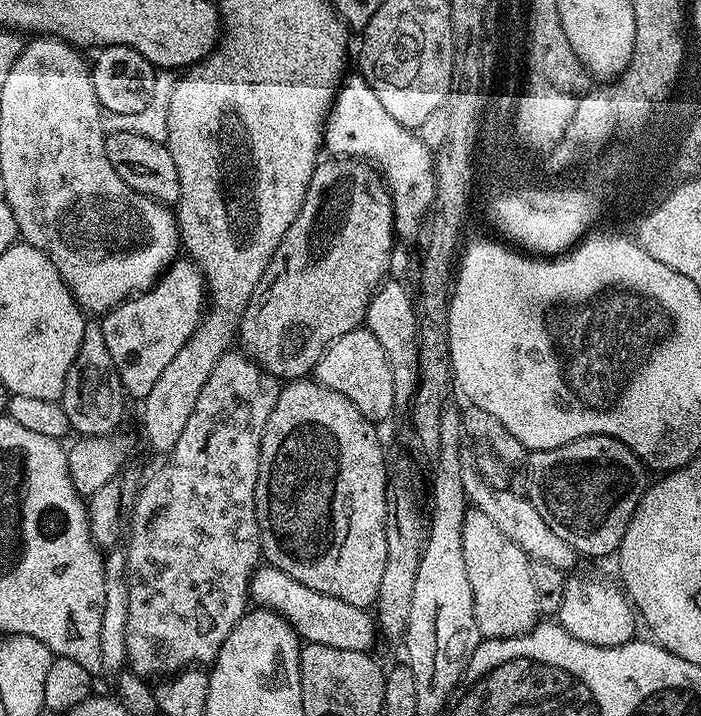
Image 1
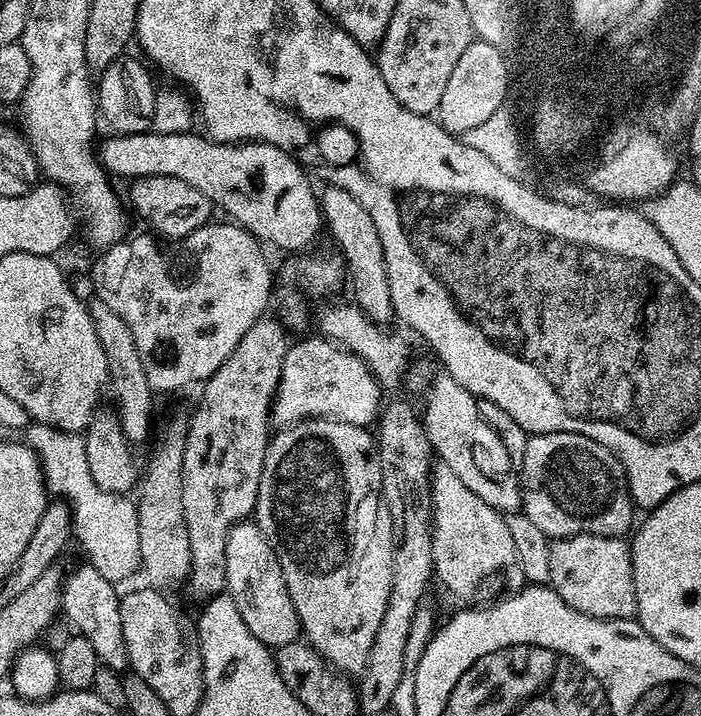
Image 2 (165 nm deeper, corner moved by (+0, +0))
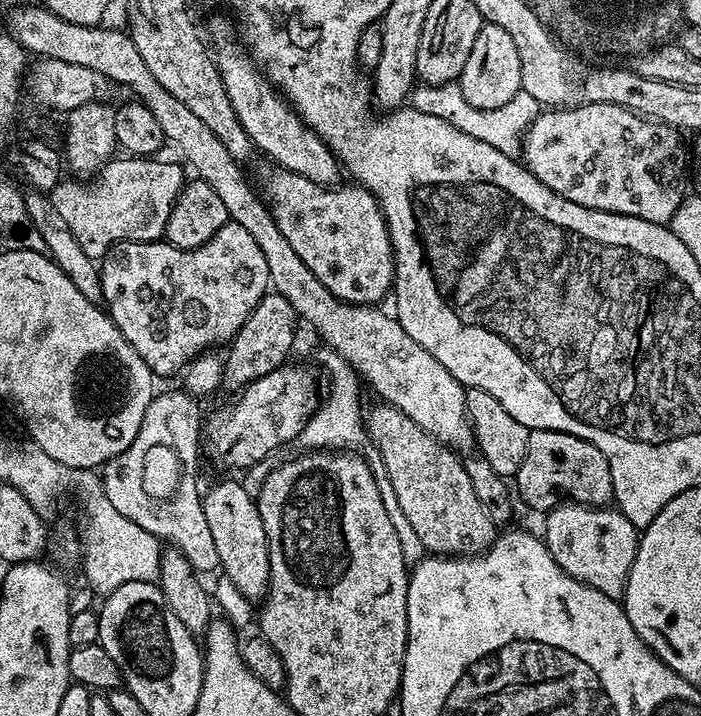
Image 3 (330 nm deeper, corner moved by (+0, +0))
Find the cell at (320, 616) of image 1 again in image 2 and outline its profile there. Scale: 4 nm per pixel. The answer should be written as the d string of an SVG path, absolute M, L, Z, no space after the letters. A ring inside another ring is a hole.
M240 521L227 535L226 580L227 595L234 599L242 622L260 642L275 650L299 639L300 619L290 600L281 564L255 521Z

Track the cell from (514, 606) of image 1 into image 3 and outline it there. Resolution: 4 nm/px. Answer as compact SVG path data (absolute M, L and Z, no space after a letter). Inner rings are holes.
M376 402L372 409L367 409L366 427L372 444L382 454L382 462L386 462L398 503L424 549L441 556L474 556L487 552L498 535L498 525L490 522L490 514L482 510L482 502L478 502L478 494L470 486L464 460L392 404Z

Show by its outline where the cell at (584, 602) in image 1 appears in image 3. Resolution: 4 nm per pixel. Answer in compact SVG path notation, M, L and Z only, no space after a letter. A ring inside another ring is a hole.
M561 502L543 517L544 545L550 550L554 562L570 574L570 578L578 578L586 586L594 586L594 590L602 590L610 598L620 600L626 590L626 582L630 578L630 566L634 566L634 554L640 545L640 532L615 506L593 506L591 504L574 504Z

